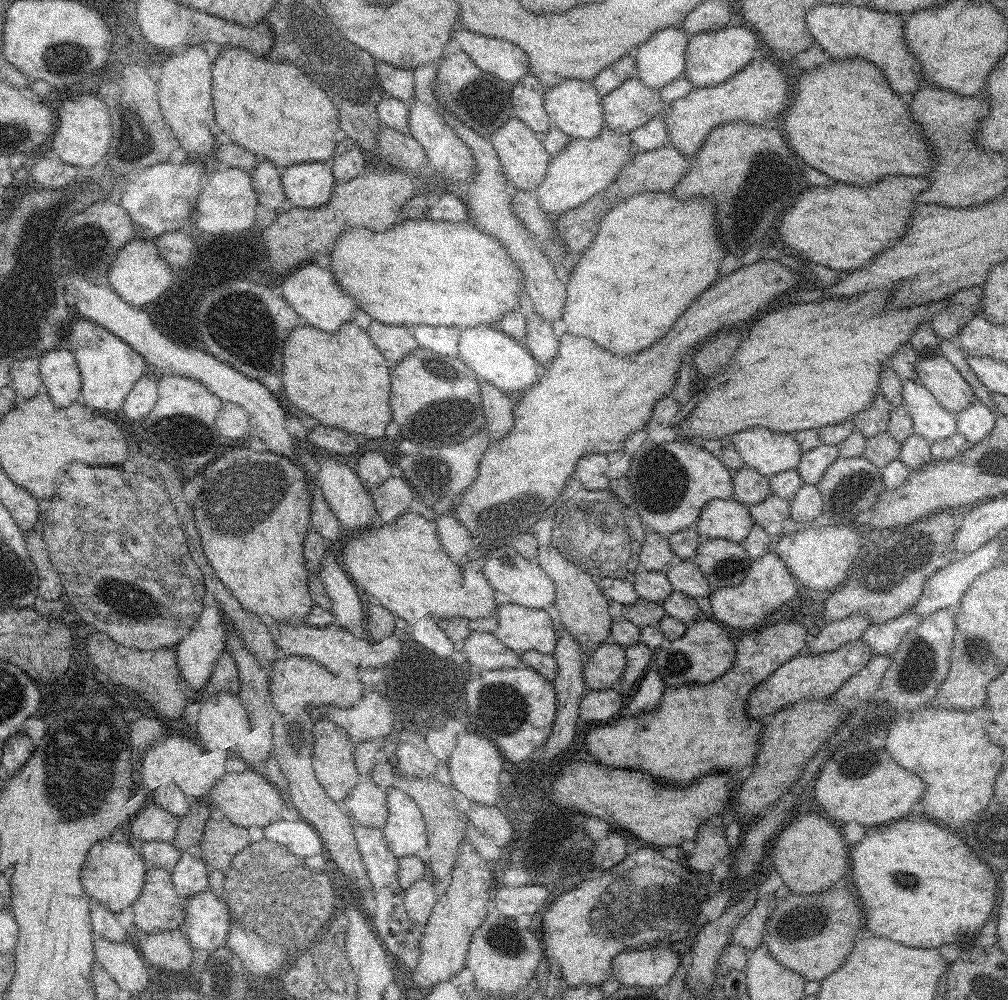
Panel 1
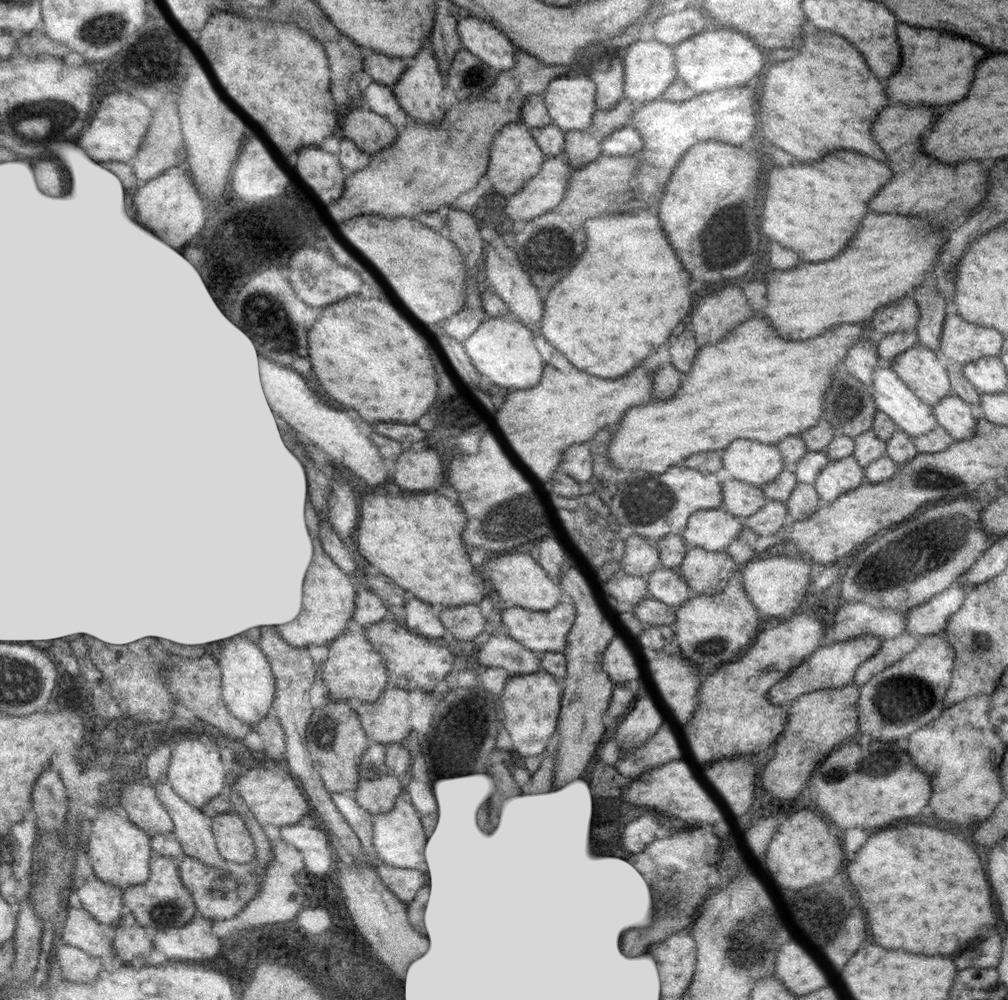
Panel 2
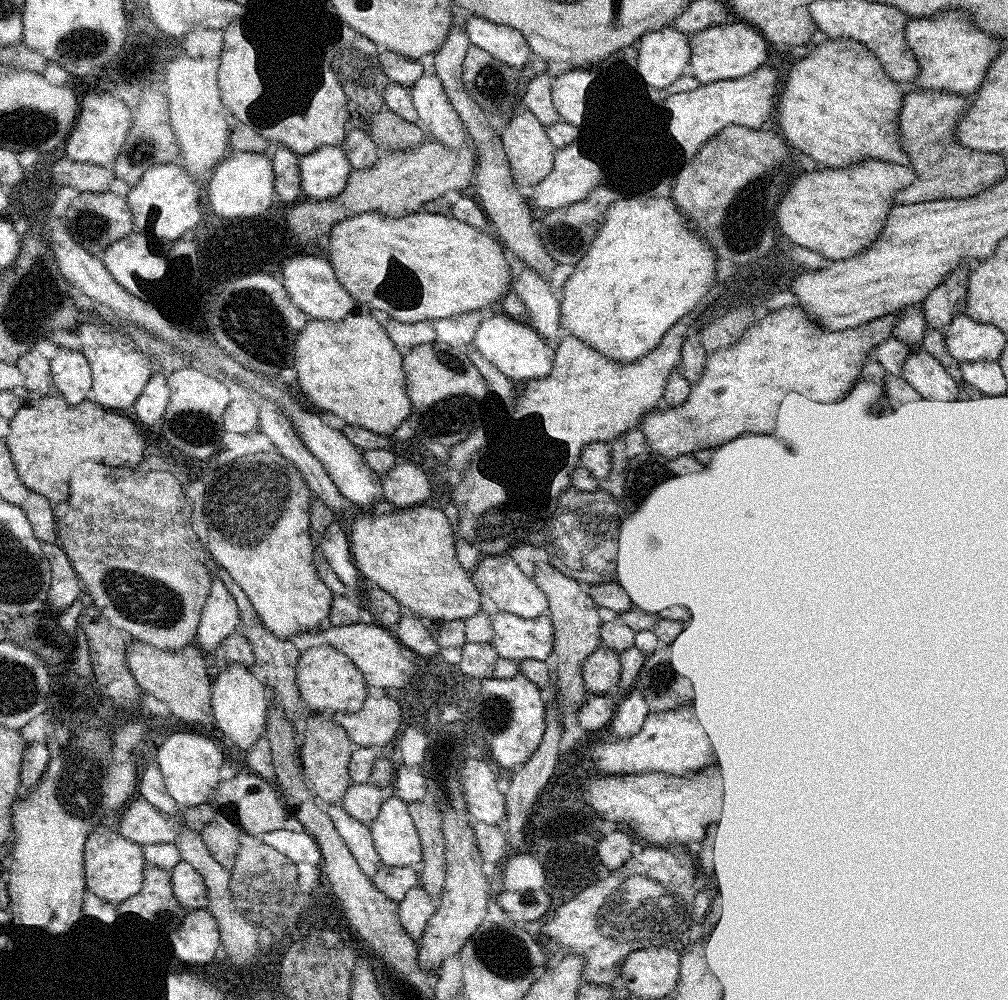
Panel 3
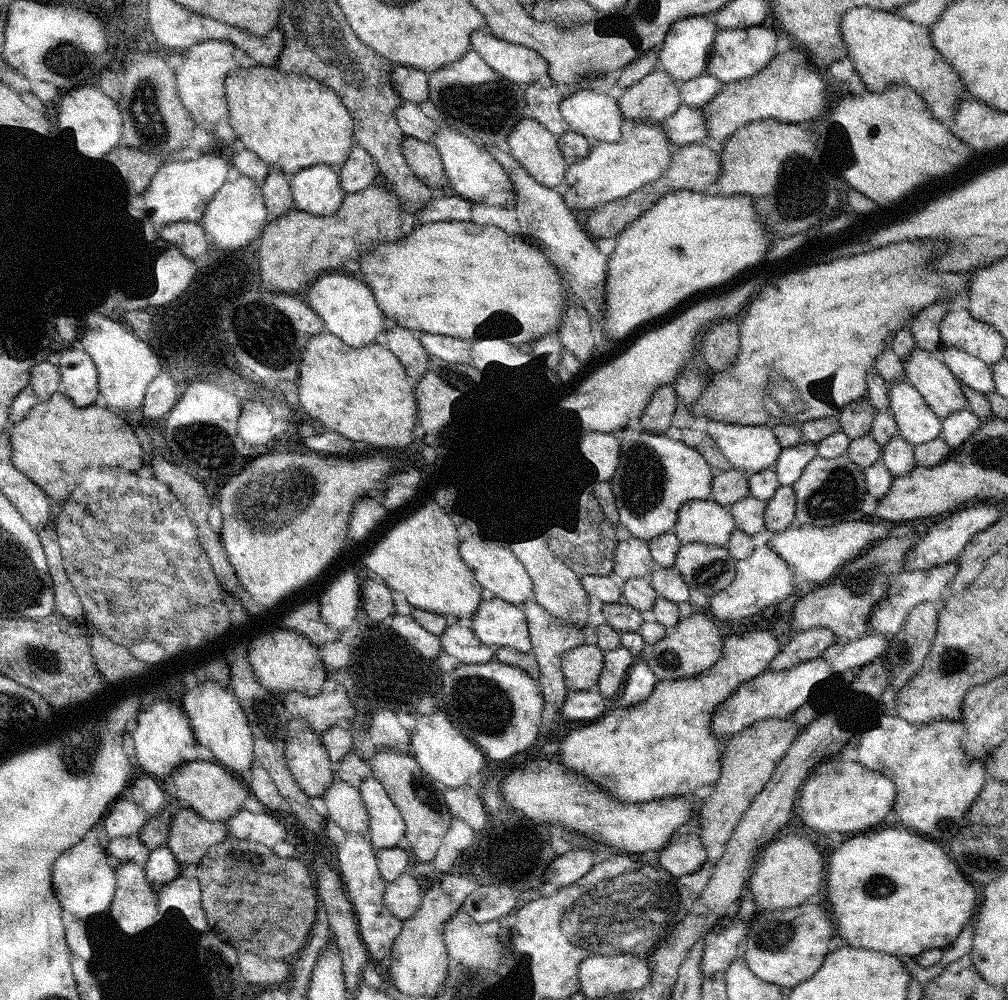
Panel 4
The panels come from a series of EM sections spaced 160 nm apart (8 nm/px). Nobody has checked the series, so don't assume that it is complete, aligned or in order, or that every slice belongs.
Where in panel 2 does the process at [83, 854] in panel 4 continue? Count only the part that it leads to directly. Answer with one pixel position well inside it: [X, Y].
[120, 854]

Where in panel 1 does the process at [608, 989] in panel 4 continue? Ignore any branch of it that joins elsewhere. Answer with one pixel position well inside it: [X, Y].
[654, 968]

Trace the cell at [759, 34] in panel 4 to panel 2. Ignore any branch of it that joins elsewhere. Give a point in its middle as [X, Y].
[712, 61]

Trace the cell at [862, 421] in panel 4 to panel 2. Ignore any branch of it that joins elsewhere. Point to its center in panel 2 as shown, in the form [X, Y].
[849, 406]

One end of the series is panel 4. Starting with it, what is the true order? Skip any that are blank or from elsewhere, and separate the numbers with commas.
4, 1, 3, 2

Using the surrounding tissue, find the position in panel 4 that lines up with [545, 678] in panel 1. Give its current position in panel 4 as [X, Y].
[530, 677]

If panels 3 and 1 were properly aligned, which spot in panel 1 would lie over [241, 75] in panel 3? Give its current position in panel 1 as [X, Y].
[231, 82]

